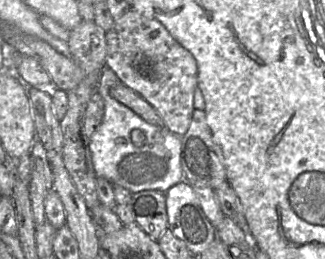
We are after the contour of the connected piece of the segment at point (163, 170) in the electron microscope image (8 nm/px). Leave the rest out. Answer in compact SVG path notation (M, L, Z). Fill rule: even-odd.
M106 65L98 92L105 101L105 113L98 131L89 138L89 149L95 174L113 185L119 185L132 194L146 190L166 193L184 179L181 165L182 136L172 133L165 125L157 126L143 120L129 107L121 104L110 94L110 88L122 83ZM140 130L145 135L141 146L131 140L131 132Z

